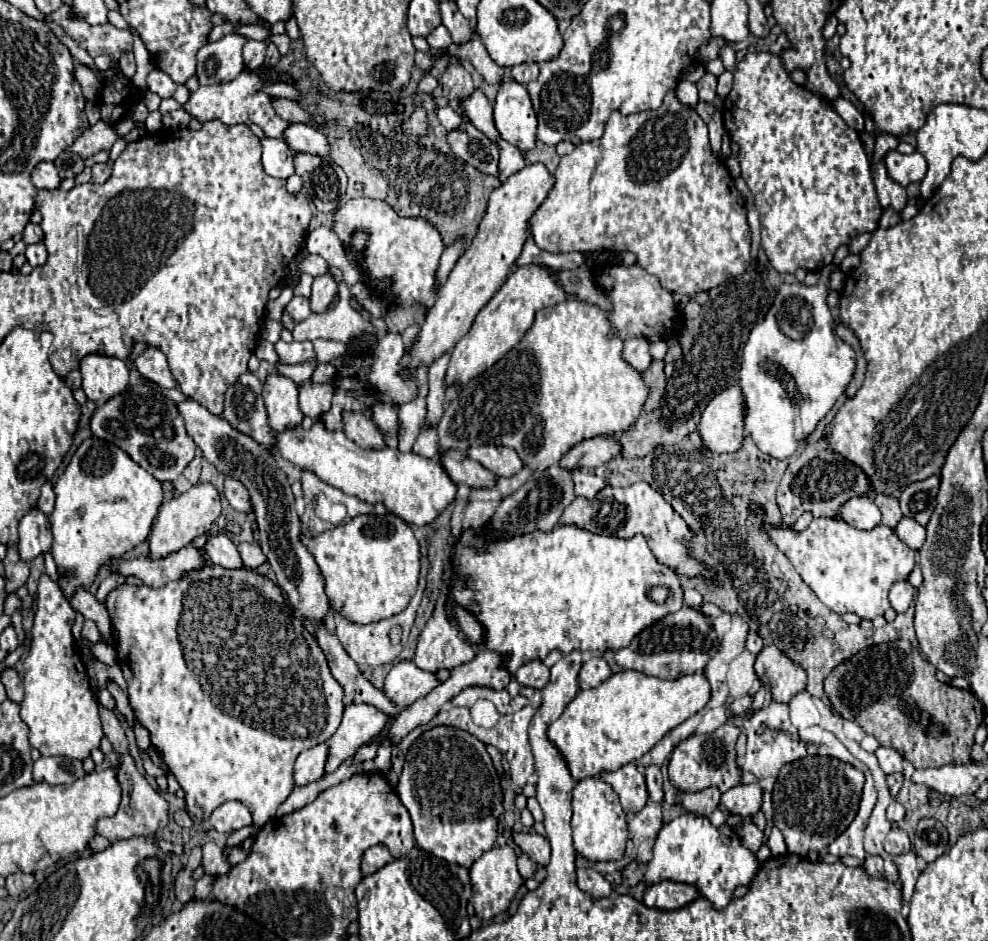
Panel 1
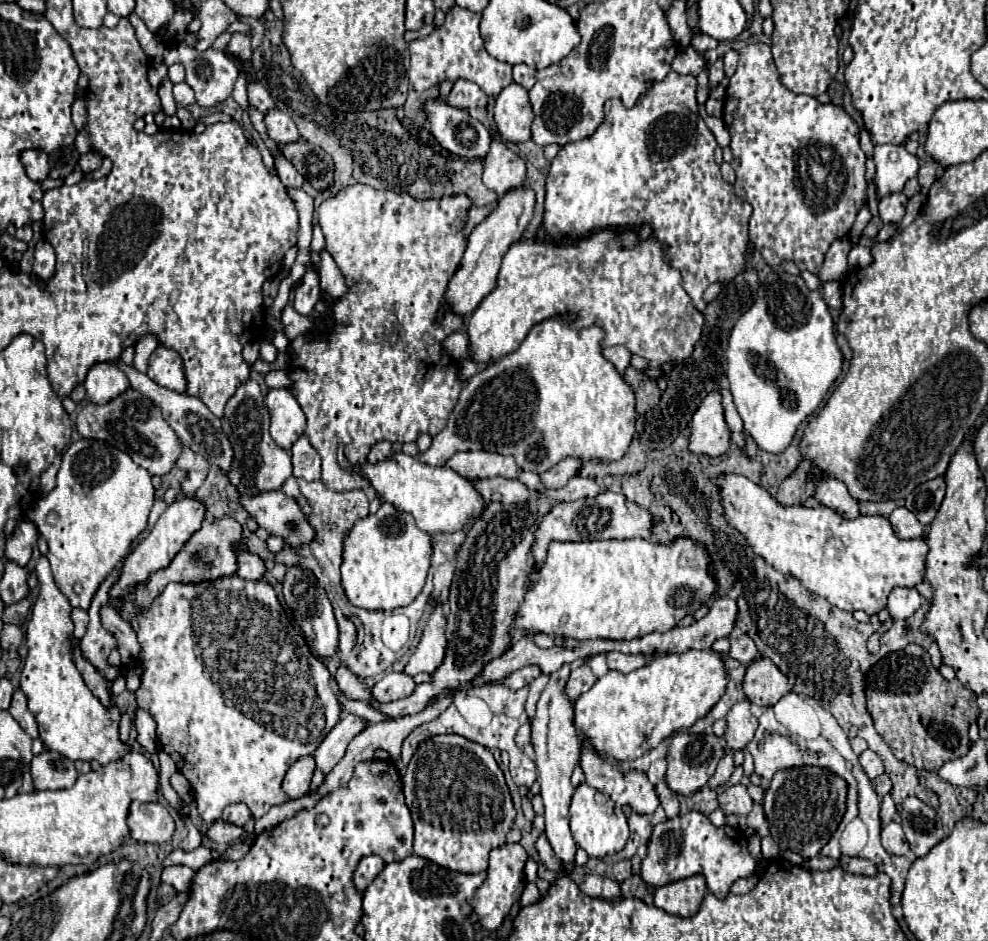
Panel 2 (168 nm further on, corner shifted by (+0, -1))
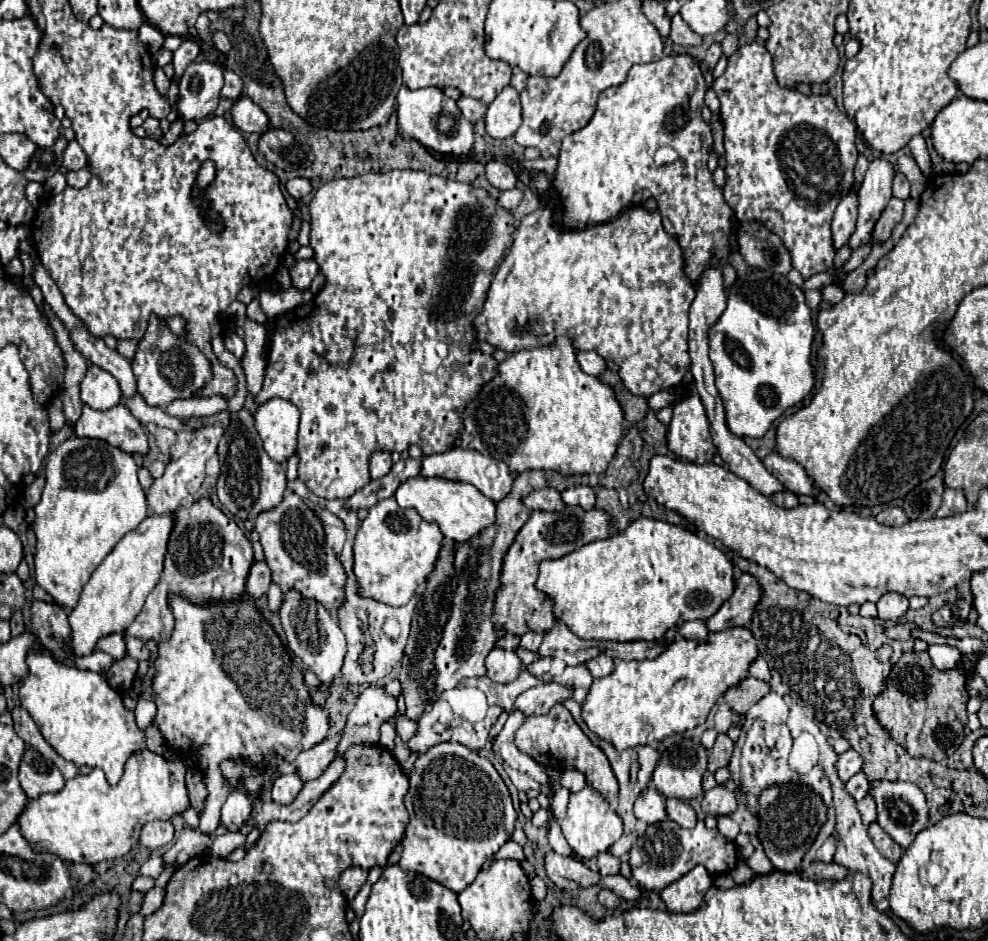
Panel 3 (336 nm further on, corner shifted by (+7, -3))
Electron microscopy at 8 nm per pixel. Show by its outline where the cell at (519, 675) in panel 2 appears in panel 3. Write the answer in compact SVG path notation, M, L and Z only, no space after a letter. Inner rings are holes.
M494 648L486 656L486 670L488 670L486 674L490 680L500 682L500 684L508 684L508 682L516 680L518 674L522 672L522 662L516 656L516 652Z

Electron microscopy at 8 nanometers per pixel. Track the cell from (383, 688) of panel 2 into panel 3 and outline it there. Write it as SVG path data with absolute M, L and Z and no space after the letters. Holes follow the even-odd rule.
M366 688L352 712L348 714L342 730L336 754L342 754L352 744L378 744L380 726L396 712L396 700L390 698L384 688Z

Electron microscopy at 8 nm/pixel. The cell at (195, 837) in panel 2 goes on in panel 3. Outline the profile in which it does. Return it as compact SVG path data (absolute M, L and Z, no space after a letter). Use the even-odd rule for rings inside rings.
M170 866L168 870L164 870L164 872L156 878L154 888L150 888L150 890L144 894L144 900L142 900L142 906L140 906L140 914L142 914L142 916L150 916L152 912L156 912L156 910L162 906L164 884L168 882L168 878L170 878L170 874L172 874L174 870L176 870L174 866Z

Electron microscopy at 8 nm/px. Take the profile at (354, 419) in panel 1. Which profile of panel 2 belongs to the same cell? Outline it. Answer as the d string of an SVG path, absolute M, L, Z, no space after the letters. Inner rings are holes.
M377 442L371 446L367 460L369 462L381 462L387 460L391 456L391 442Z

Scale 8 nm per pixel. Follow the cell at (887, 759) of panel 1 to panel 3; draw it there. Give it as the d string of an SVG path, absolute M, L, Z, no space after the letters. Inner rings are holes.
M846 750L844 754L838 756L838 762L836 762L836 772L840 776L840 780L850 780L856 772L862 770L862 758L858 752L854 750Z

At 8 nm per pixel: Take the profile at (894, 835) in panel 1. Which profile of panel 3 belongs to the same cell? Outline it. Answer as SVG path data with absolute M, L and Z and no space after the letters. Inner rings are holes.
M874 822L874 824L870 824L868 826L868 834L870 834L870 838L872 838L872 842L874 842L874 846L878 848L878 852L884 856L884 858L888 858L890 862L898 862L900 860L900 856L902 856L902 848Z

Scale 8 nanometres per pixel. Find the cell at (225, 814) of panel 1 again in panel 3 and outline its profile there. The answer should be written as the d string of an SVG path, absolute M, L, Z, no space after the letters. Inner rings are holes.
M232 792L222 806L222 824L228 830L238 832L250 818L252 818L252 802L248 800L248 796Z

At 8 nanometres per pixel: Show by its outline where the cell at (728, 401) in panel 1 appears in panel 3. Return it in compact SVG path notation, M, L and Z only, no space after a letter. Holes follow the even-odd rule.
M696 392L688 398L682 398L674 406L666 442L670 452L688 462L704 464L712 460L716 446L710 438L710 424L706 418L706 410Z

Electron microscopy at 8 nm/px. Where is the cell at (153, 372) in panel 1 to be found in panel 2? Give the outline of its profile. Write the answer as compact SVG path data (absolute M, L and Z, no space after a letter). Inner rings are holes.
M157 346L149 358L149 370L147 376L157 382L159 386L165 386L175 392L185 392L185 374L181 358L175 350L169 350L165 346Z

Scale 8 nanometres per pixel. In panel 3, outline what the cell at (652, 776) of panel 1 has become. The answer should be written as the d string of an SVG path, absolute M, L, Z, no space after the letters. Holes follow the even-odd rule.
M668 798L666 812L668 812L668 818L680 824L682 828L694 828L698 822L694 808L688 802L682 802L678 798Z

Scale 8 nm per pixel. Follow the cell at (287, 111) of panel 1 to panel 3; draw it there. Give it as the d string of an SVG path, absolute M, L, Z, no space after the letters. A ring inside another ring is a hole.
M224 68L224 88L222 88L220 96L236 100L236 98L240 98L240 94L242 94L242 80L232 70Z

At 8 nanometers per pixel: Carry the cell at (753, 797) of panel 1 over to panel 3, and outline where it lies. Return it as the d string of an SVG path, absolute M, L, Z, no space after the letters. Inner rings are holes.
M714 786L712 790L704 792L702 810L710 816L724 816L736 810L736 796L726 786Z

